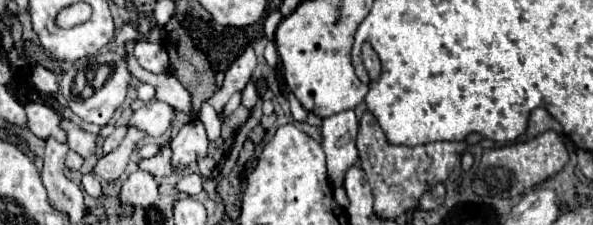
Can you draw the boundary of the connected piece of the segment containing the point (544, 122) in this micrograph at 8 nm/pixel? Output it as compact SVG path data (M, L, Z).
M533 109L531 117L529 117L529 125L527 125L527 137L533 139L535 135L539 135L543 131L549 131L549 129L557 131L559 135L563 135L561 125L545 109Z

